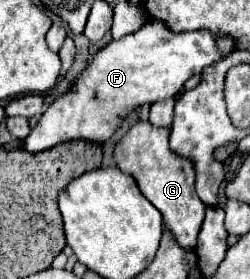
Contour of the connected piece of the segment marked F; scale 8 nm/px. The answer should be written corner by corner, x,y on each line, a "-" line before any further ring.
149,20
137,32
123,36
121,40
111,40
109,44
99,48
93,62
87,64
87,68
77,74
73,86
65,94
57,96
53,100
53,104
45,110
45,114
41,116
37,126
31,128
29,136
25,138
25,150
41,152
41,150
49,150
61,142
79,140
79,138
89,140
89,142
105,142
113,136
113,132
121,126
121,122
133,110
137,110
143,104
153,104
157,100
177,96
183,90
183,84
193,74
199,74
207,64
213,64
215,60
219,60
221,56
231,54
231,52
233,52
233,40
229,40
229,38
215,40
215,36
205,30
175,34
169,28
165,28
161,22

